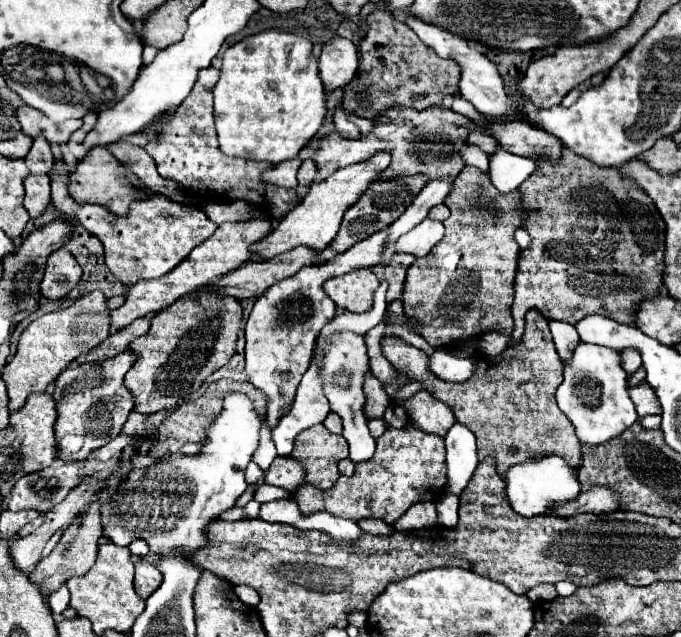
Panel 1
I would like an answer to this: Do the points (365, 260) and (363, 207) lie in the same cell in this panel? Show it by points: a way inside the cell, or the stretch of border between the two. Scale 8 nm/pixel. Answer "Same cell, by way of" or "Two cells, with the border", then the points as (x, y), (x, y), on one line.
Two cells, with the border (337, 253), (342, 254), (342, 252), (346, 252), (354, 244), (372, 237), (376, 232), (389, 227)

